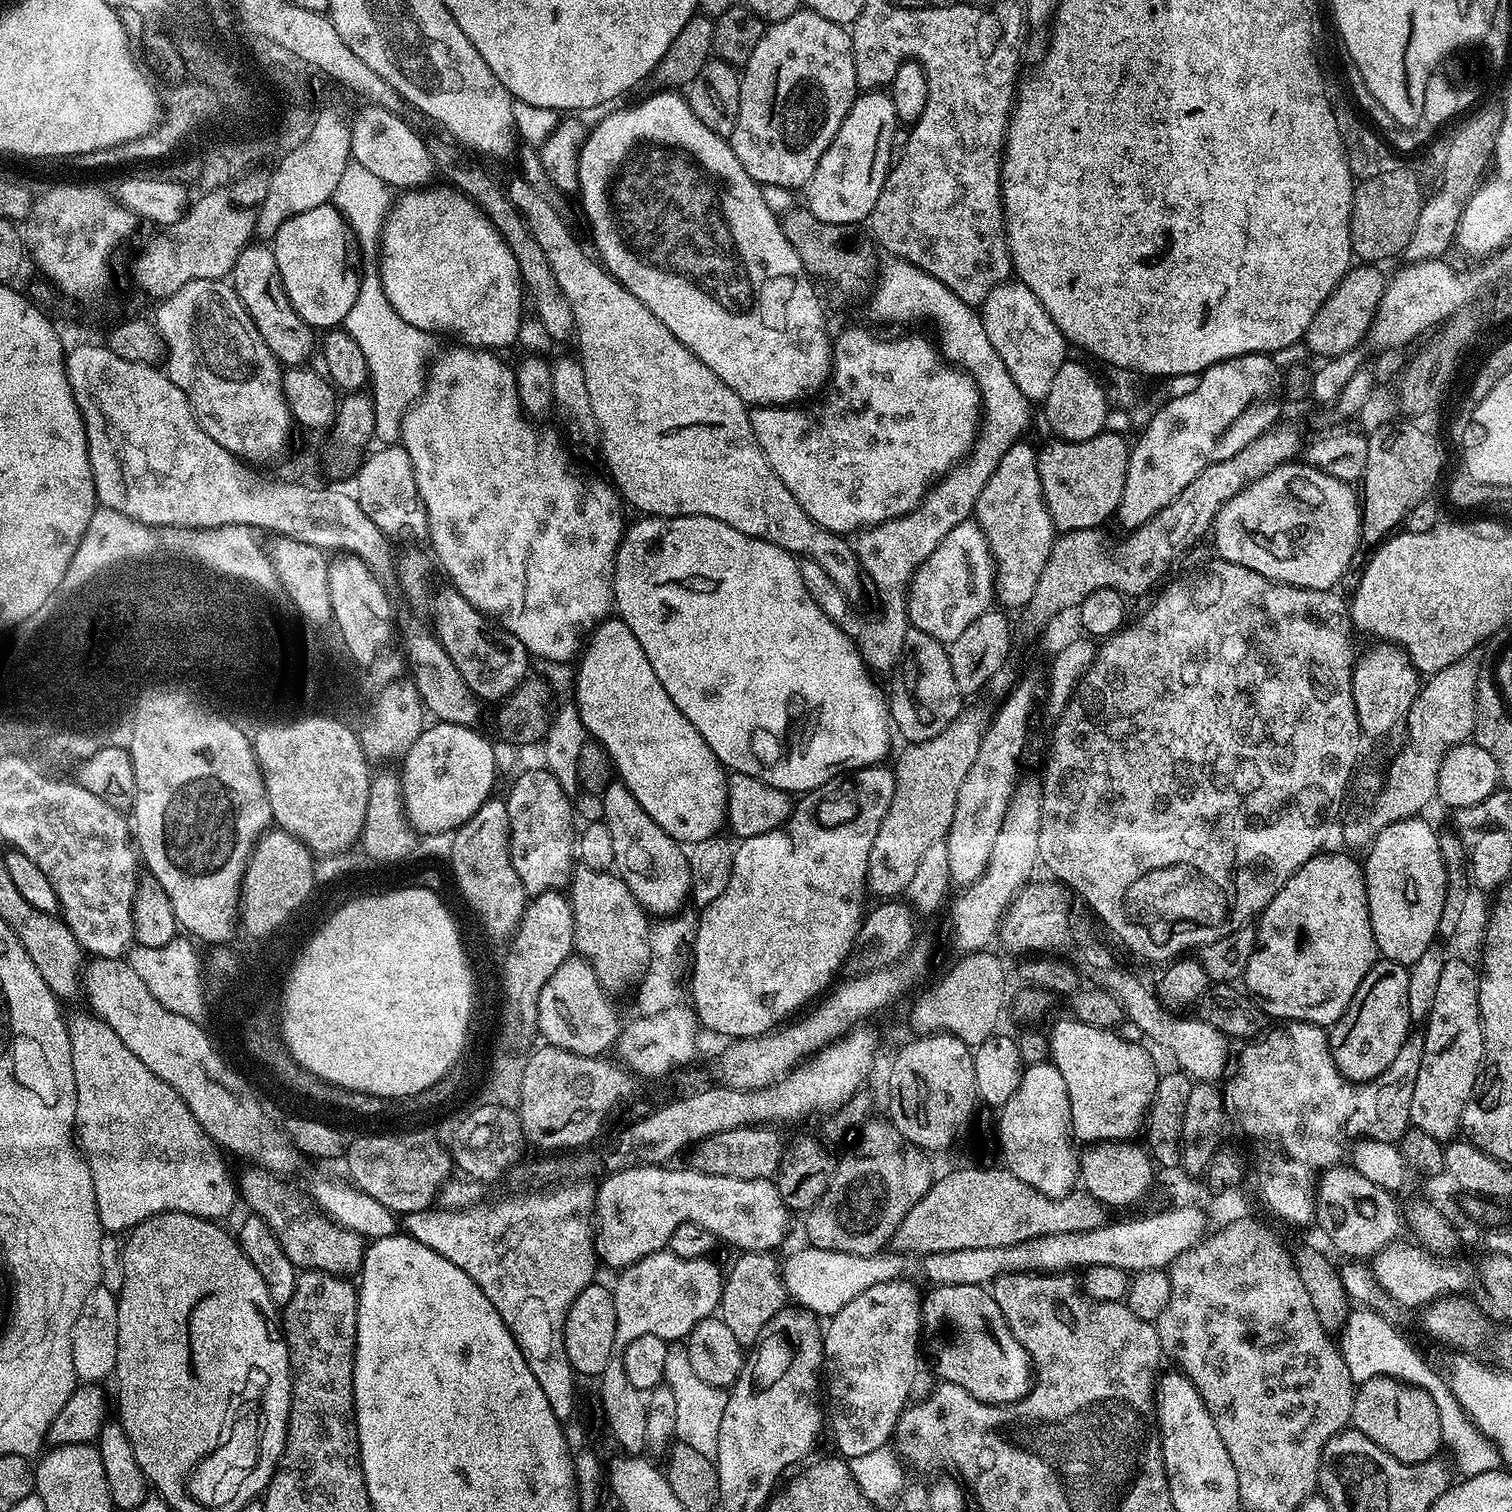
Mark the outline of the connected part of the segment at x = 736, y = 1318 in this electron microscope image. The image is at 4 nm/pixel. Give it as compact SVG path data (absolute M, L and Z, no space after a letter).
M740 1252L737 1257L732 1269L726 1272L718 1318L742 1346L752 1346L762 1334L766 1322L786 1307L790 1297L784 1286L781 1261L776 1261L772 1252Z

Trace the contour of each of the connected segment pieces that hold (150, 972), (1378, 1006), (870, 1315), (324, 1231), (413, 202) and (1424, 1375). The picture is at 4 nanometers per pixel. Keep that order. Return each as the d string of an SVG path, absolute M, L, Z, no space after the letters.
M177 934L166 946L142 947L135 945L128 954L128 961L133 970L146 984L154 998L166 1009L181 1014L184 1018L201 1021L206 1014L208 1001L204 983L202 962L200 964L195 943L185 935Z
M1383 958L1377 959L1376 965L1362 978L1358 990L1354 990L1354 998L1350 998L1350 1006L1338 1018L1338 1022L1331 1025L1328 1032L1328 1045L1332 1051L1332 1057L1336 1068L1348 1082L1363 1082L1373 1080L1394 1058L1398 1058L1398 1050L1408 1041L1410 1035L1410 1021L1408 1018L1408 1007L1406 1006L1406 994L1410 990L1410 978L1408 968L1398 962L1390 962Z
M902 1280L882 1282L878 1286L870 1286L870 1290L866 1290L866 1294L858 1294L858 1298L854 1298L854 1302L846 1302L846 1306L842 1306L842 1310L838 1310L838 1314L831 1317L823 1329L824 1362L822 1365L822 1376L826 1381L826 1424L829 1429L832 1427L832 1436L836 1439L837 1450L840 1451L837 1453L841 1457L849 1458L851 1456L869 1454L872 1450L885 1447L893 1439L896 1422L909 1403L910 1397L908 1395L911 1394L912 1383L916 1380L916 1352L918 1356L918 1345L922 1340L922 1296L921 1293L916 1293L911 1288L912 1286L911 1283Z
M259 1168L248 1170L238 1180L239 1199L248 1203L249 1213L261 1216L274 1230L280 1245L286 1250L286 1256L296 1269L317 1268L320 1272L332 1272L335 1276L345 1278L359 1273L360 1265L364 1262L365 1237L334 1223L307 1199L304 1201L290 1187L282 1184L279 1181L281 1179L273 1173Z
M408 190L395 201L385 221L378 253L378 271L390 306L418 330L429 334L445 332L456 342L473 349L508 348L520 336L520 292L518 262L502 234L464 196L452 198L444 192Z
M1352 1310L1348 1313L1342 1328L1338 1332L1338 1347L1344 1361L1346 1370L1350 1370L1353 1385L1359 1386L1375 1376L1391 1376L1404 1384L1421 1388L1430 1394L1438 1410L1438 1419L1441 1422L1441 1438L1443 1443L1456 1455L1456 1462L1460 1466L1460 1476L1467 1478L1495 1472L1501 1467L1502 1461L1496 1447L1487 1440L1473 1422L1462 1410L1448 1388L1448 1381L1439 1371L1436 1372L1412 1349L1412 1344L1396 1329L1393 1321L1376 1312L1367 1310Z

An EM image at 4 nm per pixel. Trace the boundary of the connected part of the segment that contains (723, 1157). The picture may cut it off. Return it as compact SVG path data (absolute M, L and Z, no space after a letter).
M749 1126L707 1136L691 1149L691 1167L707 1176L729 1176L743 1180L767 1180L775 1177L784 1161L786 1143L772 1126Z

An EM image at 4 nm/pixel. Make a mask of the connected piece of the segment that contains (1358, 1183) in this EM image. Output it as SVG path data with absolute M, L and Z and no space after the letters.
M1337 1166L1323 1173L1318 1185L1315 1223L1320 1224L1328 1240L1348 1258L1371 1258L1388 1244L1401 1239L1400 1227L1406 1224L1402 1208L1396 1205L1393 1193L1375 1185L1356 1172L1355 1167Z

